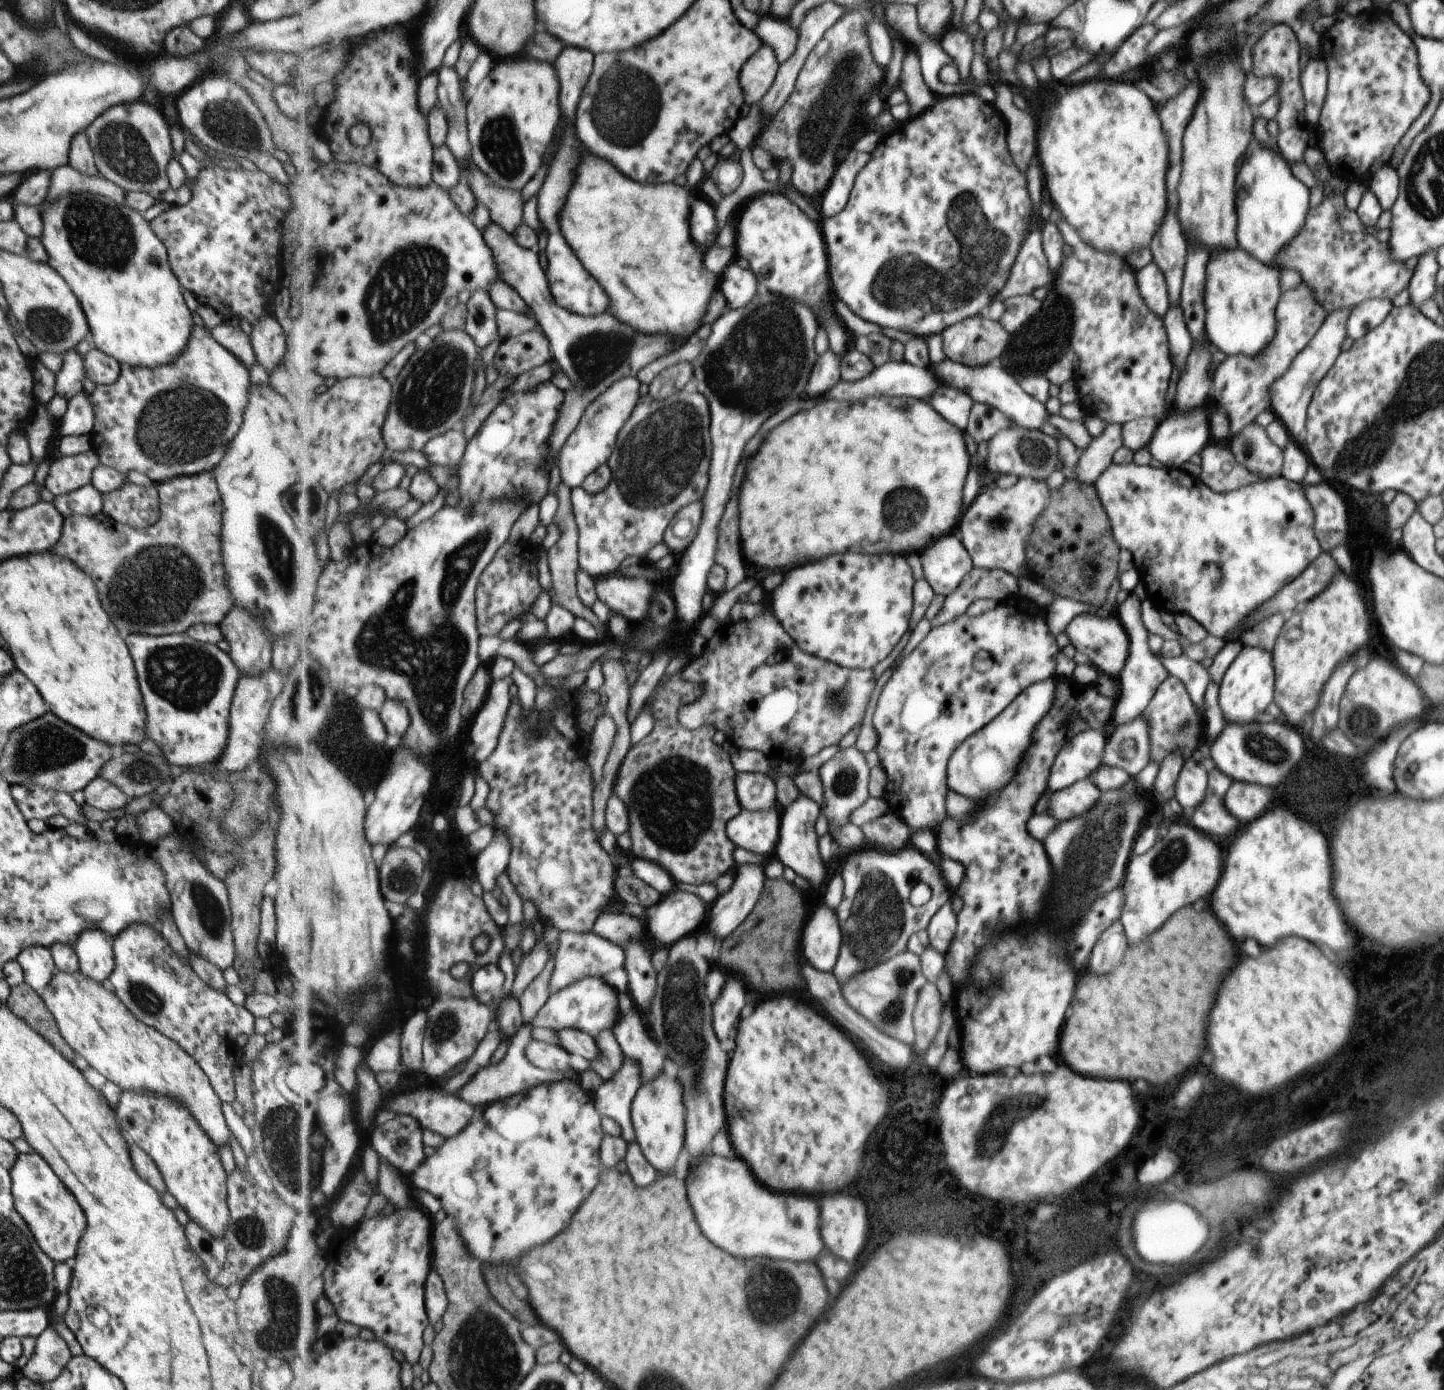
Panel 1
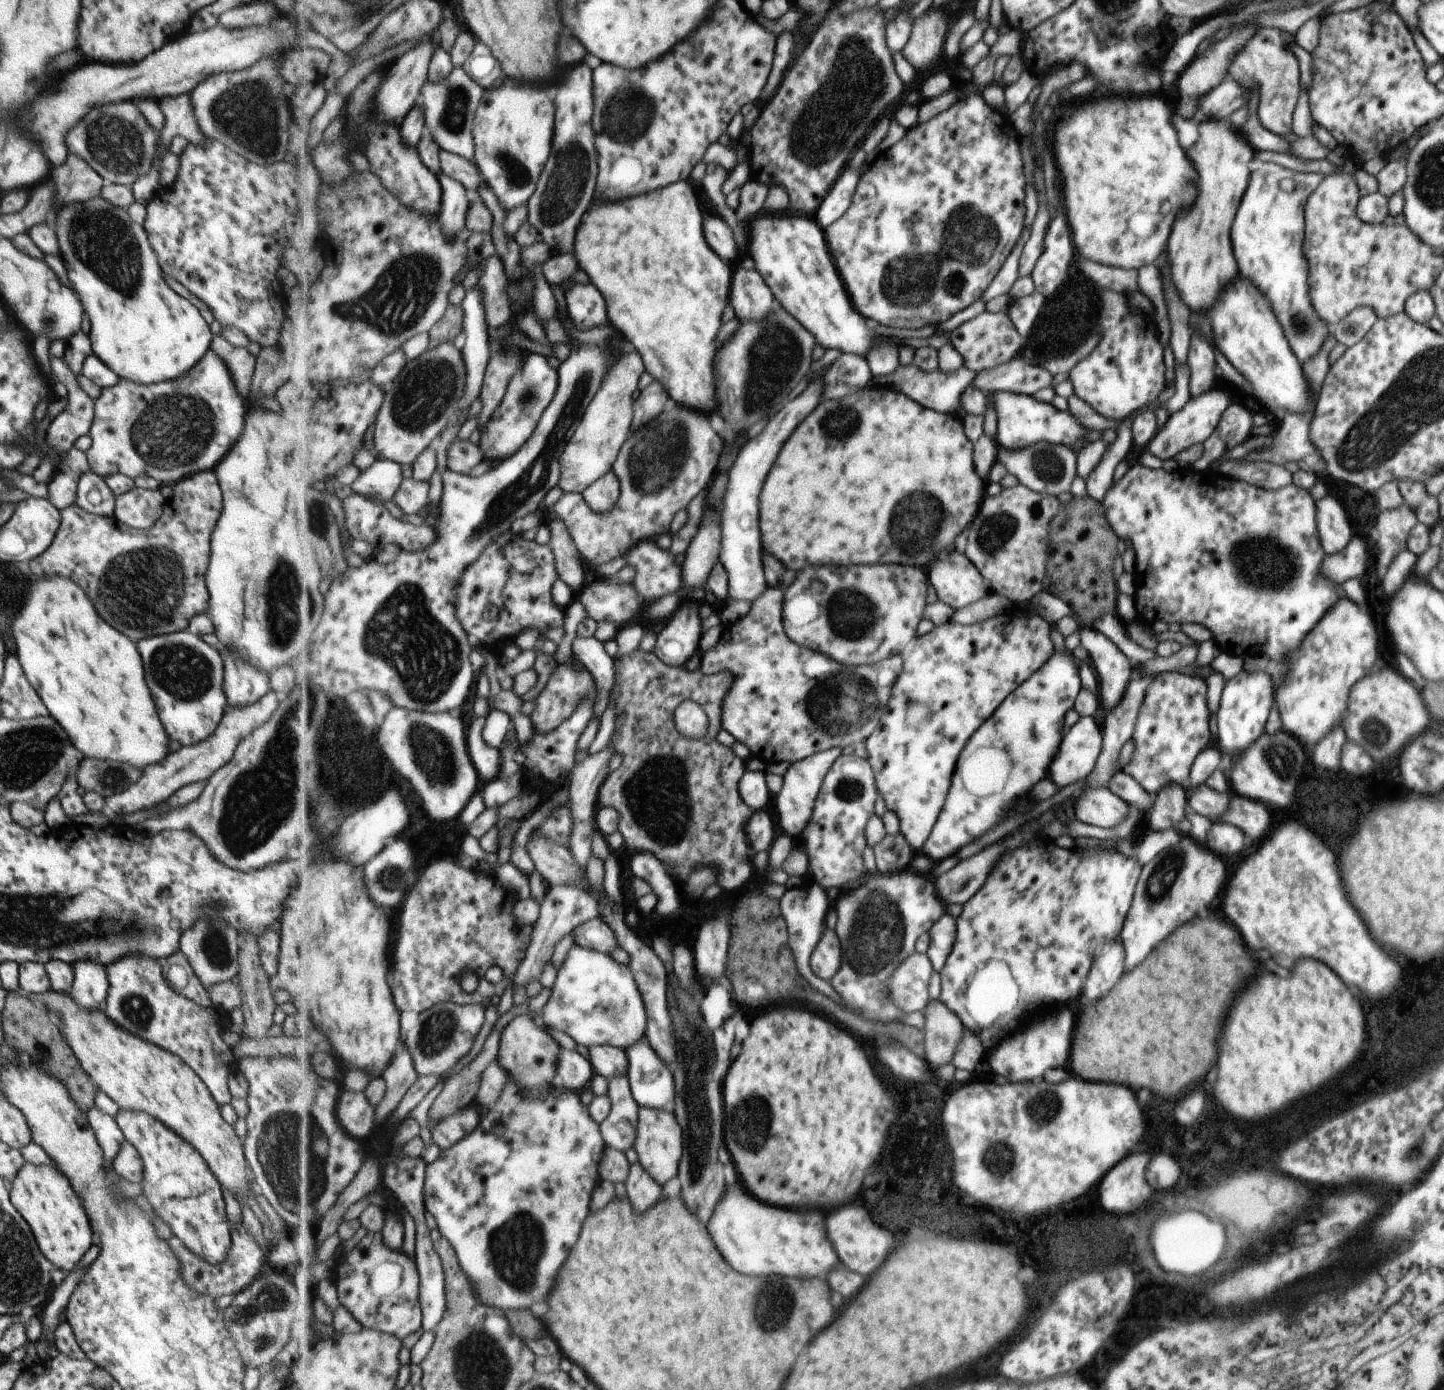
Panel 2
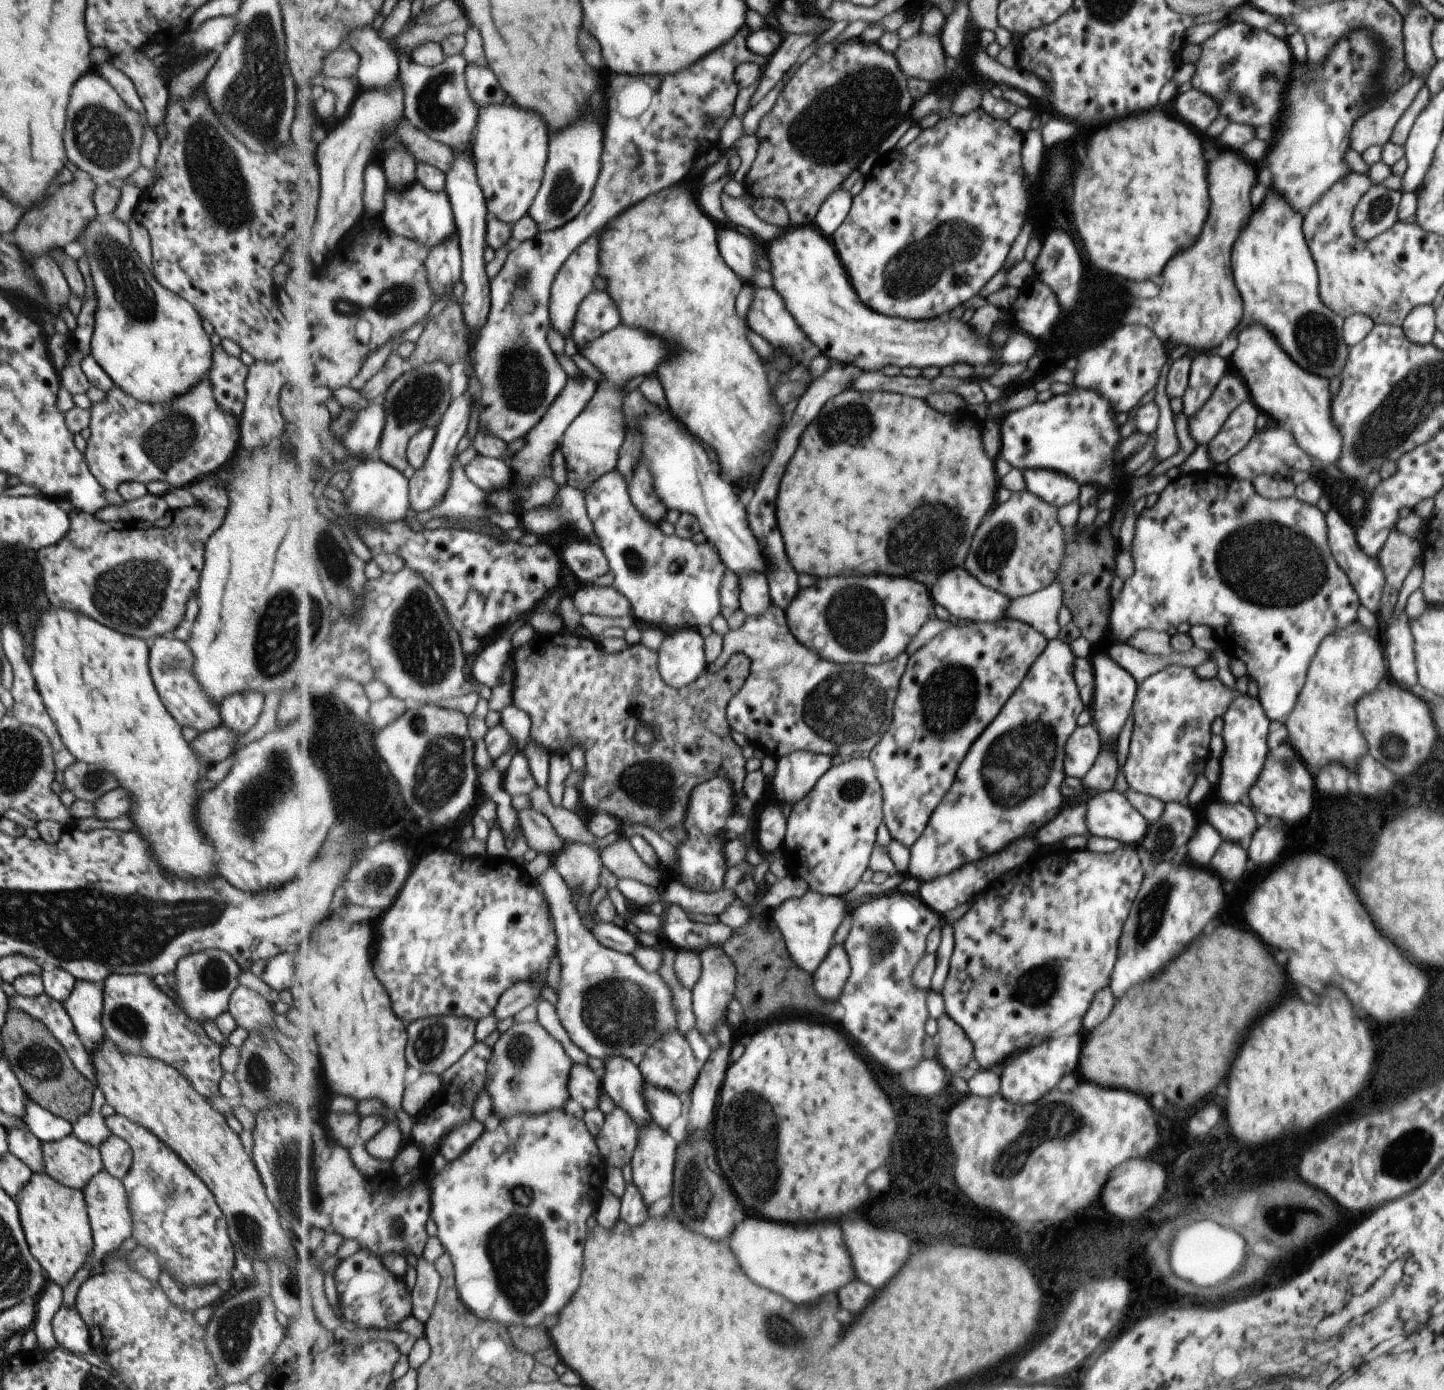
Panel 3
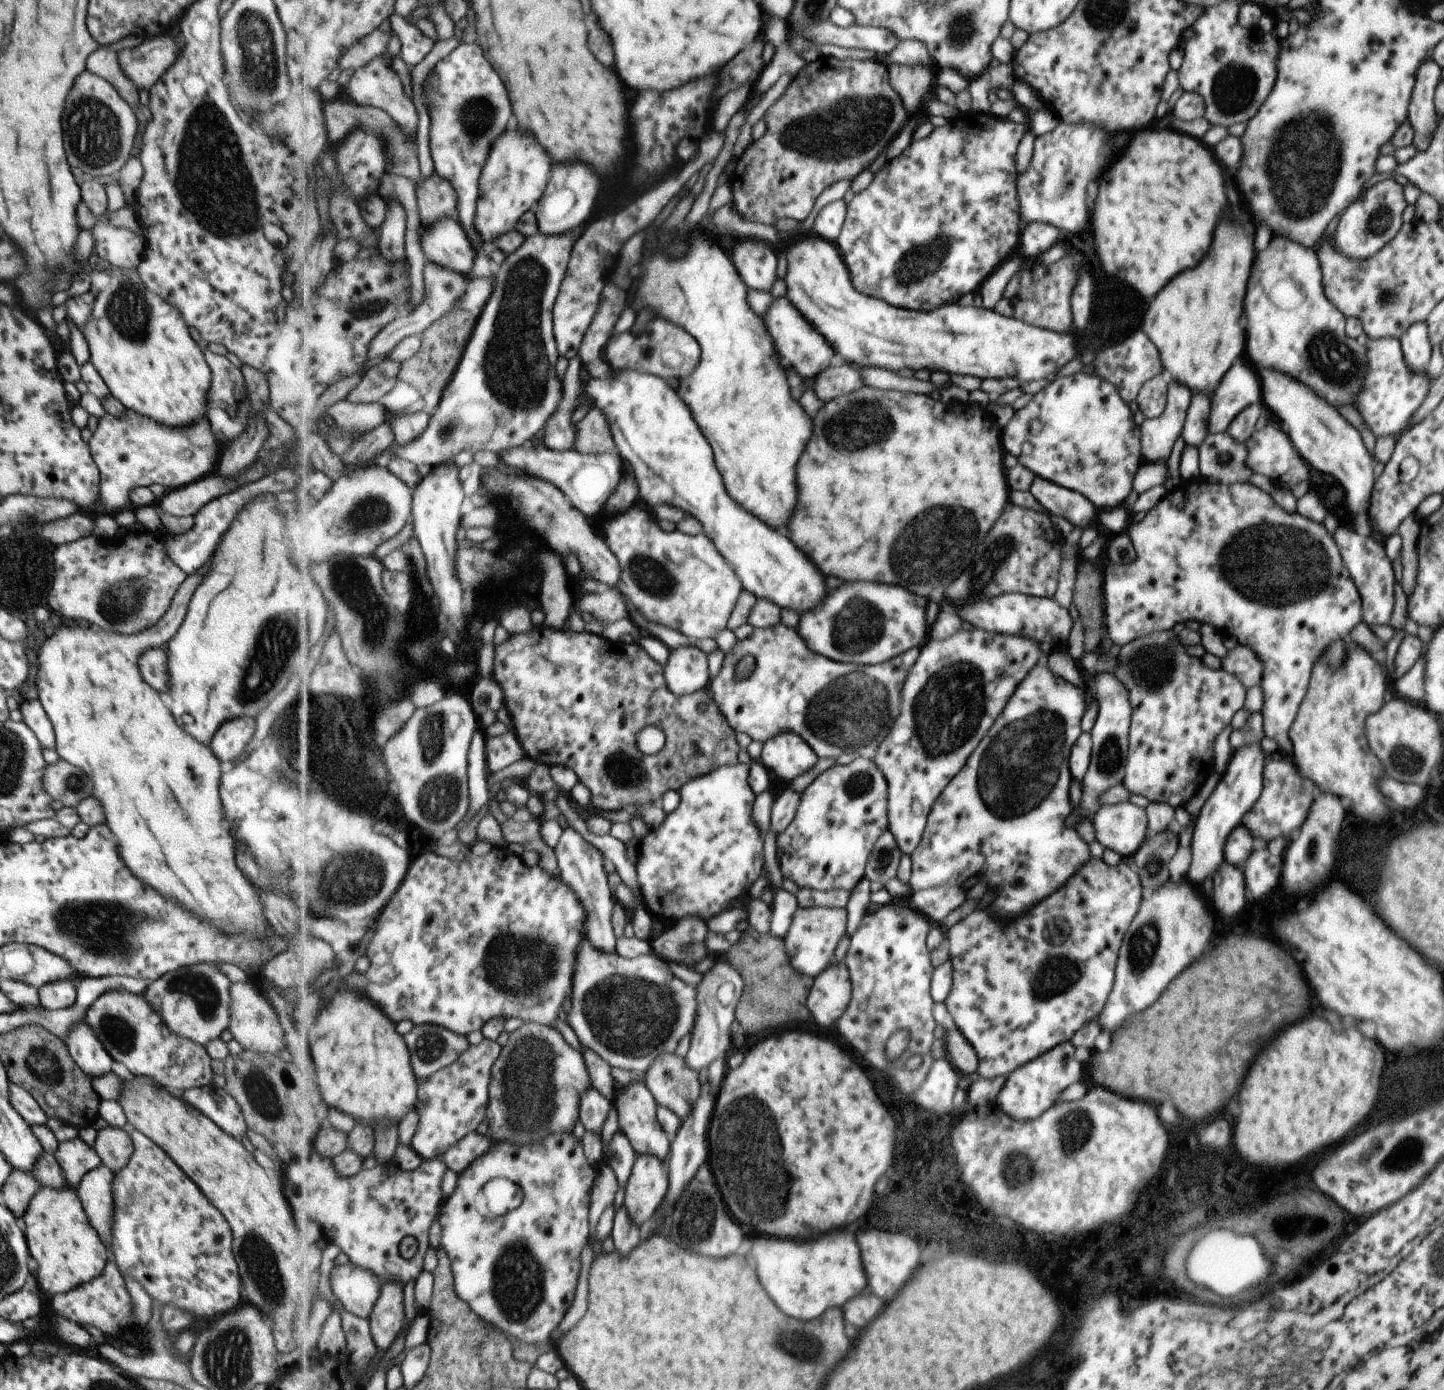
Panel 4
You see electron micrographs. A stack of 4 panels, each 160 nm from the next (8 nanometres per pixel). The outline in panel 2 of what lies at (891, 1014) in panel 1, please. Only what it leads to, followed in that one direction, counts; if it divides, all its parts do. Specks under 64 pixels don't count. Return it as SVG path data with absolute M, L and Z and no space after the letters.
M915 952L907 957L886 984L891 1002L903 1013L923 1012L930 1002L929 980L933 970L928 953Z

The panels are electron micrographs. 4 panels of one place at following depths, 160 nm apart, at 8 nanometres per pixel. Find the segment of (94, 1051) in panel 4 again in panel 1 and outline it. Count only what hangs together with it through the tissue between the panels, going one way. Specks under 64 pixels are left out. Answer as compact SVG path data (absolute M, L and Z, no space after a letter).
M100 928L83 929L73 947L79 961L79 971L101 984L114 967L113 938Z

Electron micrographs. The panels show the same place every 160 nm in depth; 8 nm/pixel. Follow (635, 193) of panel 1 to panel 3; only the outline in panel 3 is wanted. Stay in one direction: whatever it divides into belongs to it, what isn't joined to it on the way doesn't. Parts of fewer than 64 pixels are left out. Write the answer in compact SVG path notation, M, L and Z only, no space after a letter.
M675 186L667 188L667 192L659 192L659 196L651 196L651 200L643 200L643 204L637 204L631 212L617 216L617 220L603 230L601 240L601 276L609 282L607 290L619 304L623 324L647 328L647 332L655 332L655 336L663 336L665 340L673 338L673 346L677 346L667 362L657 368L673 412L701 440L711 442L711 446L717 448L723 472L735 482L741 484L749 476L759 478L763 474L765 460L771 458L777 430L783 422L783 412L773 402L765 364L749 342L749 321L737 316L735 300L741 294L745 280L725 264L717 244L717 226L699 210L695 196L687 188Z

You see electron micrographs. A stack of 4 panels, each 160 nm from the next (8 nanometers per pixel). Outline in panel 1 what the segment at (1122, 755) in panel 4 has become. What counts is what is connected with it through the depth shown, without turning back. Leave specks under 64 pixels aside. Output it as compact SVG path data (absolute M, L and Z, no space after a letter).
M1095 612L1076 614L1065 625L1063 631L1076 652L1087 656L1090 660L1089 664L1097 672L1105 673L1113 680L1117 680L1128 655L1128 638L1124 628L1113 613L1107 616L1101 616Z

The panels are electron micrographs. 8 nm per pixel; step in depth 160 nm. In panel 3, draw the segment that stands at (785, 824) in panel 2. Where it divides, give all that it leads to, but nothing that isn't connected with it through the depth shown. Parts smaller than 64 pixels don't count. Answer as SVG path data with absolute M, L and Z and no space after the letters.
M795 751L777 760L777 770L772 779L779 804L793 806L815 788L818 780L832 767L833 757L829 754Z

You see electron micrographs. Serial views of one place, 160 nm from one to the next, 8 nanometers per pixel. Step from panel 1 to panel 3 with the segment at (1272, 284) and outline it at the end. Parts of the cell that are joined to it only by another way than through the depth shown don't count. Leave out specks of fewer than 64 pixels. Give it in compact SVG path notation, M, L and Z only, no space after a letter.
M1251 324L1237 334L1237 350L1231 354L1233 366L1243 376L1249 394L1259 410L1263 410L1269 416L1285 416L1287 426L1291 428L1291 434L1310 458L1317 458L1323 466L1333 463L1339 458L1339 446L1343 450L1343 444L1339 442L1341 430L1331 420L1329 412L1328 380L1309 374L1301 370L1275 342L1271 332L1267 328L1261 328L1259 324Z

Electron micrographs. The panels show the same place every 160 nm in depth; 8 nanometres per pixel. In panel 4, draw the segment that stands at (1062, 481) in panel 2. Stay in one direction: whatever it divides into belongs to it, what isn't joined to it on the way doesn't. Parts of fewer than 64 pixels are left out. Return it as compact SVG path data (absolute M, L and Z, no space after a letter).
M1034 475L1028 491L1051 515L1063 516L1082 530L1097 523L1097 510L1080 492Z

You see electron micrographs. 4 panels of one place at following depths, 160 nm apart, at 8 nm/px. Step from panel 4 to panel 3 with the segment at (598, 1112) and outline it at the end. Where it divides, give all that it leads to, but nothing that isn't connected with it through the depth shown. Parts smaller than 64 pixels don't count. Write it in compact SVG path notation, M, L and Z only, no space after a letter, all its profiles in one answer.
M574 1063L570 1072L570 1096L579 1102L587 1112L599 1107L600 1096L603 1092L601 1079L589 1068L587 1063Z

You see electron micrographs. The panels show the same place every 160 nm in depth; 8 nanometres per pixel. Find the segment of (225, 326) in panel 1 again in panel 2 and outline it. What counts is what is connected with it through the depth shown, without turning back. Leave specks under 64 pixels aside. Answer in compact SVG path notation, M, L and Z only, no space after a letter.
M220 334L212 335L210 349L225 363L236 389L244 400L247 400L256 357L245 347L233 347Z

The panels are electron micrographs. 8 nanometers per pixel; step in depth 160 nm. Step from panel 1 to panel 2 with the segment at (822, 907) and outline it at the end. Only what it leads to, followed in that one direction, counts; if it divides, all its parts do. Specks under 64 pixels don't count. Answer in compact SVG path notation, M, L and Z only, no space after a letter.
M827 928L812 954L812 969L817 976L829 981L838 974L841 960L843 960L842 941L835 929Z

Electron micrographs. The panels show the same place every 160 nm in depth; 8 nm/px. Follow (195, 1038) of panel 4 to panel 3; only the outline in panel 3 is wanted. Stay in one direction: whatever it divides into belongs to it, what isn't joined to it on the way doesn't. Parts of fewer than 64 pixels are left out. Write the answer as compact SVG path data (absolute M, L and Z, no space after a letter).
M219 949L190 952L182 956L174 968L175 981L171 987L179 997L175 1003L176 1007L183 1011L189 1020L194 1020L200 1025L204 1020L213 1020L228 1010L229 995L238 985L239 972L240 968L231 956Z

